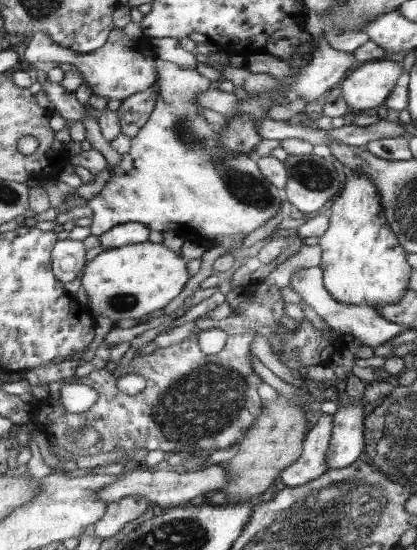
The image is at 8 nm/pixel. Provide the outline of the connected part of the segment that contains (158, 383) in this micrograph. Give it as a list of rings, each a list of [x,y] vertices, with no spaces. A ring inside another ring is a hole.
[[[302,244],[299,251],[295,254],[292,254],[284,263],[281,265],[278,265],[270,275],[266,276],[264,280],[262,281],[250,281],[248,284],[243,286],[243,296],[244,301],[242,301],[238,307],[233,309],[233,313],[231,316],[222,319],[222,320],[215,320],[211,318],[198,318],[194,320],[194,325],[196,325],[196,329],[201,329],[201,331],[208,331],[208,329],[222,329],[222,331],[225,331],[228,335],[226,345],[224,346],[224,349],[220,351],[220,353],[216,353],[216,355],[206,355],[198,345],[198,334],[192,333],[187,336],[185,340],[178,344],[170,345],[168,347],[164,348],[156,348],[155,351],[149,355],[143,355],[143,356],[135,356],[135,358],[132,359],[132,362],[130,362],[130,365],[124,368],[115,368],[112,371],[107,370],[106,368],[97,369],[95,368],[94,371],[92,371],[89,375],[86,375],[86,377],[78,378],[78,383],[83,383],[86,385],[89,385],[90,387],[96,389],[98,391],[98,399],[96,399],[96,403],[92,405],[88,411],[84,411],[84,413],[70,413],[70,411],[67,411],[66,407],[62,405],[62,401],[58,401],[56,397],[51,398],[45,398],[43,401],[39,399],[33,399],[30,404],[32,408],[31,415],[34,415],[34,421],[36,421],[36,425],[38,425],[38,429],[40,429],[41,432],[45,433],[47,436],[47,439],[49,440],[49,443],[56,443],[56,440],[54,437],[58,437],[58,447],[64,447],[66,452],[70,451],[70,454],[72,456],[82,457],[82,449],[78,447],[74,447],[74,445],[70,445],[66,439],[64,439],[64,435],[66,433],[74,433],[74,430],[78,430],[78,428],[84,427],[84,425],[92,426],[94,429],[98,430],[98,436],[100,436],[100,439],[98,439],[97,443],[94,443],[92,447],[88,447],[88,449],[84,449],[84,455],[86,457],[91,457],[94,455],[97,455],[98,453],[108,453],[112,452],[114,450],[122,450],[125,452],[130,452],[131,450],[138,448],[146,448],[148,452],[154,451],[156,449],[160,449],[165,453],[174,453],[174,454],[182,454],[184,456],[186,455],[192,455],[193,453],[216,453],[218,450],[222,450],[225,448],[229,448],[230,446],[234,446],[234,443],[240,443],[242,439],[244,439],[244,433],[246,433],[246,429],[250,427],[250,425],[254,425],[254,421],[258,419],[258,415],[262,413],[262,409],[260,409],[260,395],[256,393],[256,389],[258,389],[258,385],[262,383],[262,379],[252,371],[252,359],[250,359],[250,343],[254,341],[254,337],[264,337],[264,339],[269,340],[270,337],[277,337],[279,338],[278,333],[280,331],[280,327],[283,326],[282,321],[282,315],[284,315],[284,299],[282,298],[282,293],[280,292],[280,289],[282,287],[288,287],[290,286],[290,279],[293,277],[294,274],[296,274],[299,270],[306,270],[309,268],[319,268],[322,262],[322,249],[319,246],[319,244],[316,245],[307,245]],[[125,373],[135,373],[138,375],[141,375],[146,380],[146,387],[138,393],[138,395],[126,395],[126,393],[122,393],[118,387],[116,387],[116,380],[118,380],[118,377],[120,375]]]

